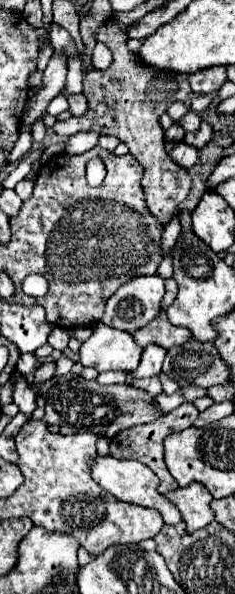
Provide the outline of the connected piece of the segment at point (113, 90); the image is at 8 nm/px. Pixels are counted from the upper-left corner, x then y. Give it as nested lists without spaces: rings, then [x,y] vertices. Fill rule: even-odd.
[[[113,19],[105,21],[105,25],[97,31],[97,41],[105,43],[113,51],[113,63],[105,71],[91,71],[83,79],[83,95],[89,101],[89,111],[83,117],[71,117],[67,121],[57,121],[53,125],[59,135],[75,135],[79,131],[95,131],[99,135],[115,135],[119,143],[129,147],[129,153],[145,169],[143,187],[147,195],[149,211],[165,225],[171,215],[179,207],[179,203],[187,197],[191,189],[191,175],[179,163],[175,163],[163,149],[163,129],[157,123],[159,117],[167,111],[173,101],[183,101],[189,97],[189,75],[179,75],[171,71],[157,71],[143,67],[137,61],[137,55],[127,49],[127,33],[119,31]],[[109,77],[117,77],[117,83],[111,83]]]

